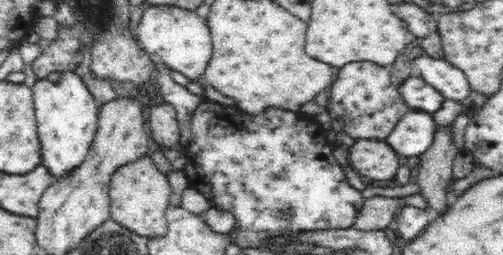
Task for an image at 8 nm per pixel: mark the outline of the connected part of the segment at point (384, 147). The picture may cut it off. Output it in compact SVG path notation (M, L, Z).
M359 139L346 149L350 166L371 180L395 178L399 166L399 155L385 141Z

